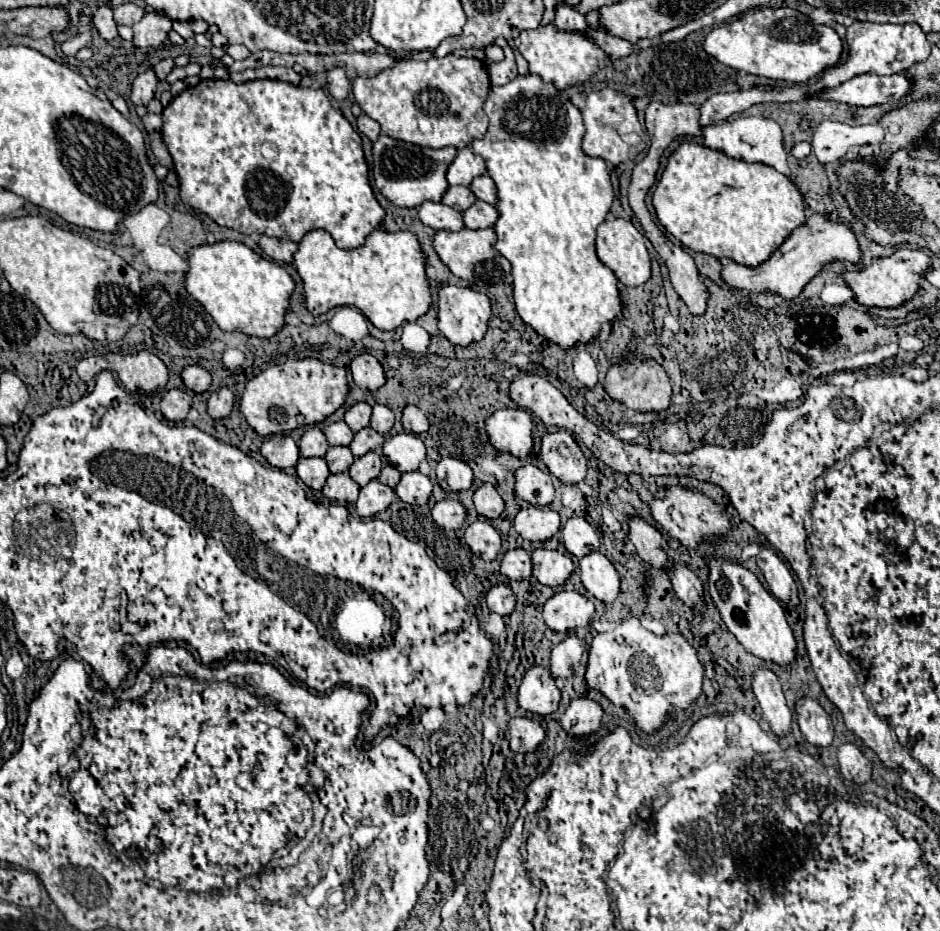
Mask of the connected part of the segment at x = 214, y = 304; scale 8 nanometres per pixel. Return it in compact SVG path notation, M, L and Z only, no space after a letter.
M216 241L192 247L188 251L188 271L184 275L186 291L212 315L216 325L224 331L240 331L256 337L272 337L284 325L284 313L288 309L288 297L294 289L292 277L278 263L270 263L262 255L248 249L238 241Z

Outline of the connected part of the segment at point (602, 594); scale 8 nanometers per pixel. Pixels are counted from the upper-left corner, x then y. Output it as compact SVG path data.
M592 551L580 559L582 585L602 603L612 603L620 591L620 575L600 551Z

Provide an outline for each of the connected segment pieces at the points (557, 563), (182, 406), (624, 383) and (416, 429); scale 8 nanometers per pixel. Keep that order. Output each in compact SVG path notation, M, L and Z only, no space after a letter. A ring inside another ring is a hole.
M534 549L532 551L532 577L536 577L538 583L558 587L562 585L574 571L574 563L570 555L564 555L554 549Z
M170 389L170 391L166 391L166 395L160 401L160 409L168 421L182 421L182 419L186 419L190 403L192 403L192 397L186 391Z
M626 349L624 357L618 363L610 365L604 389L614 401L620 401L636 411L662 411L670 405L670 395L672 395L670 377L664 371L664 367L658 365L658 361L640 355L636 349Z
M416 405L404 407L402 425L404 425L404 429L408 433L424 433L424 431L428 431L428 419Z

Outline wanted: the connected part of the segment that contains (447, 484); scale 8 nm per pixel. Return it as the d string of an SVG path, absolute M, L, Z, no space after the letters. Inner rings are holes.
M444 457L436 467L438 483L444 491L464 491L472 485L472 469L454 457Z

